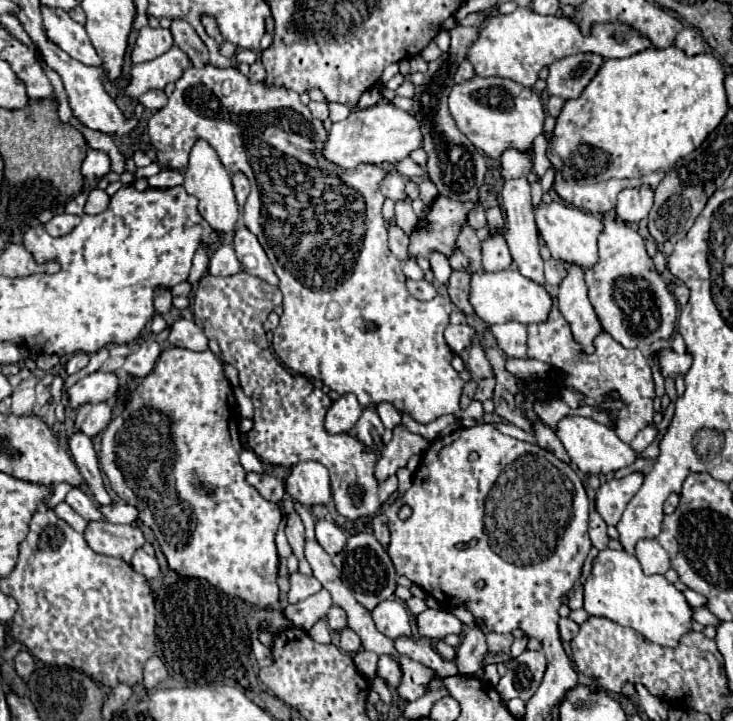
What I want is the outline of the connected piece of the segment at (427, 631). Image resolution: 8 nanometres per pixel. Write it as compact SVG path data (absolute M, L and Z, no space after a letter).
M427 609L421 615L417 615L417 627L419 635L429 639L443 639L449 633L461 633L463 623L445 609Z

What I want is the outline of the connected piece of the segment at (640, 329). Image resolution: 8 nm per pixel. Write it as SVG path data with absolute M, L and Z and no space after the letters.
M603 215L601 225L599 261L585 269L589 299L601 327L627 349L645 351L657 339L671 339L677 321L677 299L655 269L643 237L635 227L631 227L631 223L625 223L619 217Z

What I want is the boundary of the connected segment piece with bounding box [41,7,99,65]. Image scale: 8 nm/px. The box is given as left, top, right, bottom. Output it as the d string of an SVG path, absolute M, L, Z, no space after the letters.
M43 7L43 29L51 43L61 47L65 53L69 53L73 59L81 61L83 65L97 65L99 57L89 43L89 37L81 23L73 21L67 11L63 9L51 9Z

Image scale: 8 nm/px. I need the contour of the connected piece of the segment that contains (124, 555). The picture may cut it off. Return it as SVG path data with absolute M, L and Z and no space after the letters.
M91 521L85 531L85 541L95 553L117 557L127 563L131 561L133 553L145 545L145 537L139 527L115 525L109 521Z

